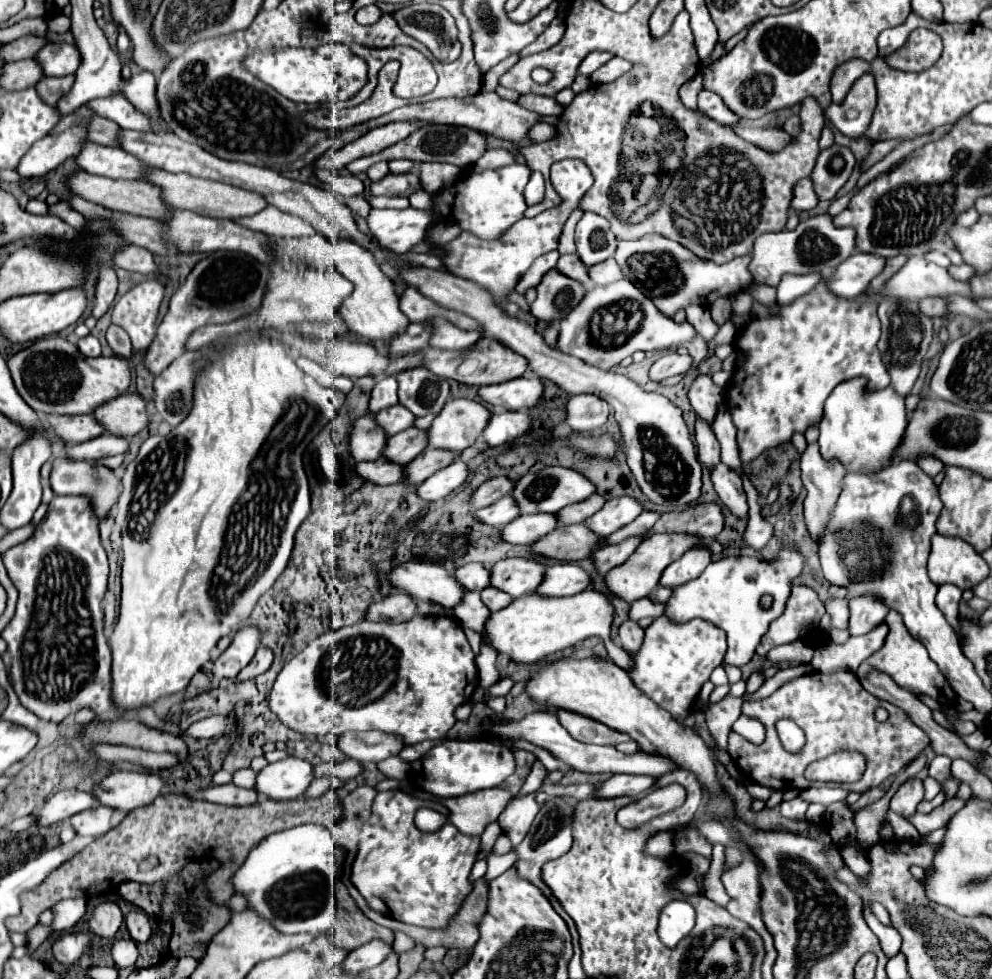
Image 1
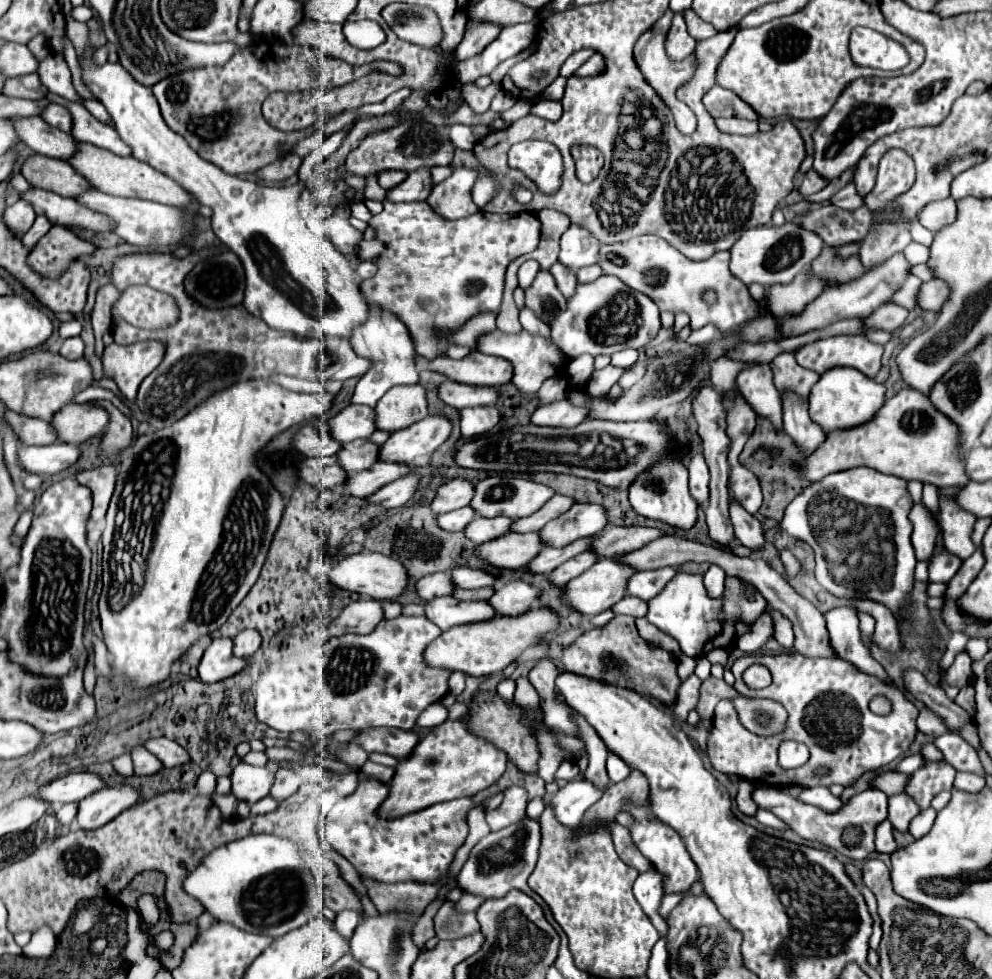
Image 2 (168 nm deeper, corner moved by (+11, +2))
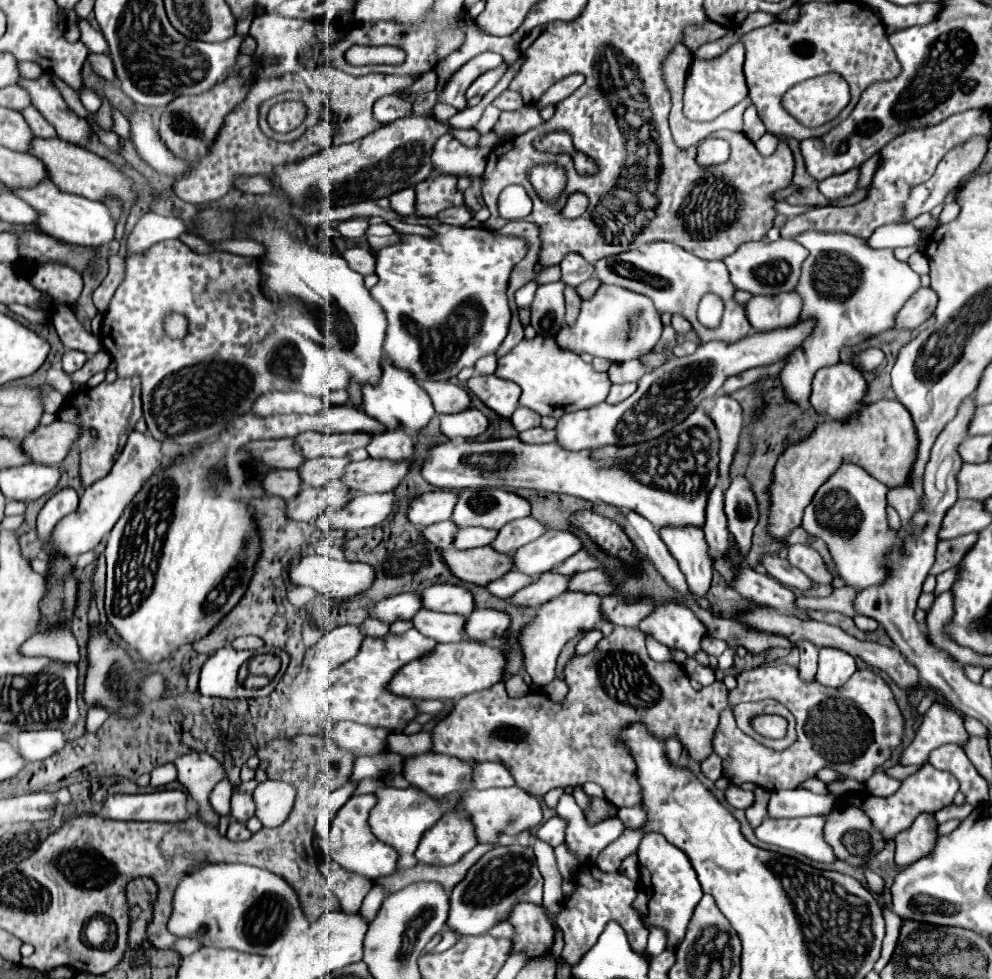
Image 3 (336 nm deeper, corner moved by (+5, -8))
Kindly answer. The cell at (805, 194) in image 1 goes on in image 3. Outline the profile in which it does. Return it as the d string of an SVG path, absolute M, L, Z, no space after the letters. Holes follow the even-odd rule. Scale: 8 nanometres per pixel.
M856 167L856 169L850 169L846 173L832 175L824 181L820 181L820 191L828 199L840 199L840 197L854 193L858 189L858 181L860 181L860 169Z

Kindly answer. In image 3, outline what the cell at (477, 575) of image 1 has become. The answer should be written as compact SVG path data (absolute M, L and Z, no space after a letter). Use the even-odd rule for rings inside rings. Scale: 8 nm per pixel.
M404 593L404 595L394 595L372 603L372 607L368 607L368 615L390 625L398 619L402 621L412 619L412 615L420 611L420 607L422 607L422 601L418 593Z

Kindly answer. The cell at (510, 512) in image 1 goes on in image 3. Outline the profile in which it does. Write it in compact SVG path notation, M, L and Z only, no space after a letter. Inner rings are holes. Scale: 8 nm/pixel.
M440 521L424 527L420 533L428 543L432 543L438 549L444 549L444 547L452 547L452 535L456 535L456 531L458 527L452 521Z

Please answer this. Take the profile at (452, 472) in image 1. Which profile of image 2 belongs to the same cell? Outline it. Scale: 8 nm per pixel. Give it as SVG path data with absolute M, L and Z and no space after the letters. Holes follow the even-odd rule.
M418 473L400 477L398 481L384 485L382 489L378 489L378 493L368 497L368 503L376 503L376 505L382 505L386 509L402 507L402 505L408 503L410 497L414 497L414 493L420 487L420 481L422 481L422 475L418 475Z

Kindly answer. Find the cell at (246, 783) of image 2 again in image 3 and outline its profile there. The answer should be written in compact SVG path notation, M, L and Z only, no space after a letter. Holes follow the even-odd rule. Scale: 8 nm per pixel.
M234 791L234 795L232 795L232 817L234 817L236 821L240 821L240 823L246 823L252 815L254 815L252 795Z

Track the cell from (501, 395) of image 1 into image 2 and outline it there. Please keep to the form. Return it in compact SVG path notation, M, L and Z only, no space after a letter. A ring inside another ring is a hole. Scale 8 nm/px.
M446 381L440 387L440 397L444 403L464 409L464 407L478 407L478 405L496 405L498 403L498 389L496 387L478 387L478 385L464 385L456 381Z

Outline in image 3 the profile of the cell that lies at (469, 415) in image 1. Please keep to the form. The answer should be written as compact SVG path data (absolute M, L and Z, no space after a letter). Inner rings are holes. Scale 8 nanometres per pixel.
M366 459L358 463L348 463L342 475L342 483L352 493L386 493L392 491L410 469L410 459L406 463L394 465L386 459Z

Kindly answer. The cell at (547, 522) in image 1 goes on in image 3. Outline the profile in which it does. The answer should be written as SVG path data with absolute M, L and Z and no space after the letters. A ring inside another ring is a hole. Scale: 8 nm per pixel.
M464 527L458 529L454 535L454 547L456 549L474 549L490 545L490 541L496 537L496 531L484 529L484 527Z

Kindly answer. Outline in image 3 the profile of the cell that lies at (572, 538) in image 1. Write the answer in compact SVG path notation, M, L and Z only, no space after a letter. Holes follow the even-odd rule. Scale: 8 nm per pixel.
M476 547L476 549L442 549L442 561L450 569L454 577L462 583L486 585L512 569L512 561L508 555L500 555L490 547Z

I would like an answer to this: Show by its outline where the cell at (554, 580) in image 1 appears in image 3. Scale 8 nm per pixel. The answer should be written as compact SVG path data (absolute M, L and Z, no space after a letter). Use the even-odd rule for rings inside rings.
M476 609L466 619L464 633L470 641L488 641L492 637L500 637L510 625L510 617L502 611L494 609Z

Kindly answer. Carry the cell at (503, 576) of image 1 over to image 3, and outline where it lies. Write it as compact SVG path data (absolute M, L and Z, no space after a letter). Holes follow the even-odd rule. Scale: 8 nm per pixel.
M432 585L420 591L422 609L432 609L440 613L470 615L474 599L466 587L460 585Z

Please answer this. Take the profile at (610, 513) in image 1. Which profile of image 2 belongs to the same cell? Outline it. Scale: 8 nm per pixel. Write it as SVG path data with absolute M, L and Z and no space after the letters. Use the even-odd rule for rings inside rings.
M576 503L572 509L562 513L562 517L550 521L550 525L540 531L540 535L548 547L560 547L582 537L592 537L606 525L608 513L602 509L602 505Z

